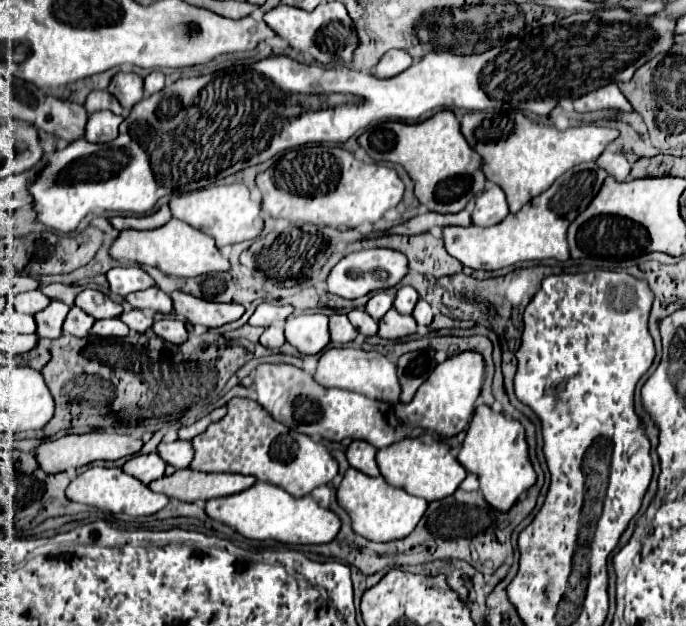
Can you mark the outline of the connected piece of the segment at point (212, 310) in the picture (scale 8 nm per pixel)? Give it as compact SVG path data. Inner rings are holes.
M174 291L170 297L174 301L174 311L186 317L186 321L190 321L192 325L222 327L244 315L244 305L238 305L238 303L204 301L182 291Z

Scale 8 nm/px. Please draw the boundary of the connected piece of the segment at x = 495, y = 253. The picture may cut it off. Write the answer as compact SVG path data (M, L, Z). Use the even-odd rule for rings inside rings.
M580 163L572 167L564 177L560 177L548 191L540 197L534 197L524 209L514 215L508 215L502 223L492 227L444 227L444 243L452 257L460 259L460 263L472 269L502 269L520 261L536 261L536 259L558 259L566 261L570 257L568 251L568 225L598 195L608 173L596 163Z

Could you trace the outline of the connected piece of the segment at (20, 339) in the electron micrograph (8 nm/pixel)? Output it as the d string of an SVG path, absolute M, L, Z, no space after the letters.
M16 335L14 341L12 341L12 345L10 345L10 343L4 345L4 351L10 353L10 355L26 353L26 351L30 351L30 349L36 345L36 341L38 341L36 335Z

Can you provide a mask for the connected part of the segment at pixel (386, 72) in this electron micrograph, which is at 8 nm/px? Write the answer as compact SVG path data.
M390 49L378 63L374 75L384 79L384 77L394 77L400 75L404 69L408 69L414 63L414 59L410 57L408 51L404 49Z

